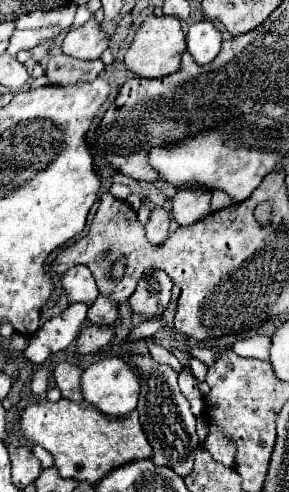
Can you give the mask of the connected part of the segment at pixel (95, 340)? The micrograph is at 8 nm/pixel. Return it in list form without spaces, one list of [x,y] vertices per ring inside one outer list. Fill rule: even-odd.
[[[91,325],[87,329],[81,331],[81,335],[77,337],[77,345],[75,345],[75,351],[77,353],[95,353],[97,349],[101,349],[103,345],[107,345],[115,335],[115,325],[111,327],[97,327],[97,325]]]

